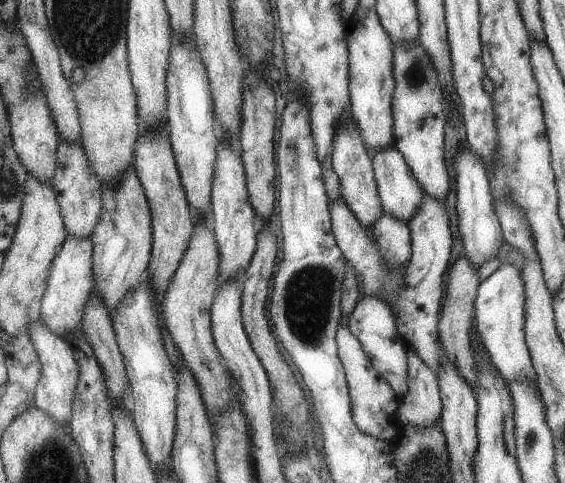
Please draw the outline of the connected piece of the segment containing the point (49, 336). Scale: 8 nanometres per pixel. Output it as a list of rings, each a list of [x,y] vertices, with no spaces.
[[[34,320],[28,327],[28,333],[31,336],[31,342],[38,353],[40,367],[40,378],[35,386],[33,399],[34,408],[46,412],[56,424],[68,425],[70,414],[72,414],[72,396],[78,380],[78,364],[72,354],[70,345],[65,338],[60,338],[52,334],[43,321]]]

